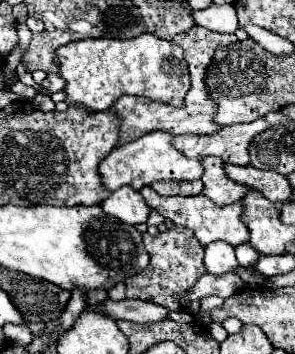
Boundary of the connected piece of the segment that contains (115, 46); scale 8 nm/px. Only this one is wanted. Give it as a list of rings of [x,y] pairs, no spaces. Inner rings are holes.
[[[138,35],[126,41],[108,37],[84,39],[60,47],[56,53],[60,59],[60,75],[66,79],[66,103],[88,111],[106,111],[122,95],[140,95],[180,107],[190,89],[188,63],[182,47],[154,35]]]

